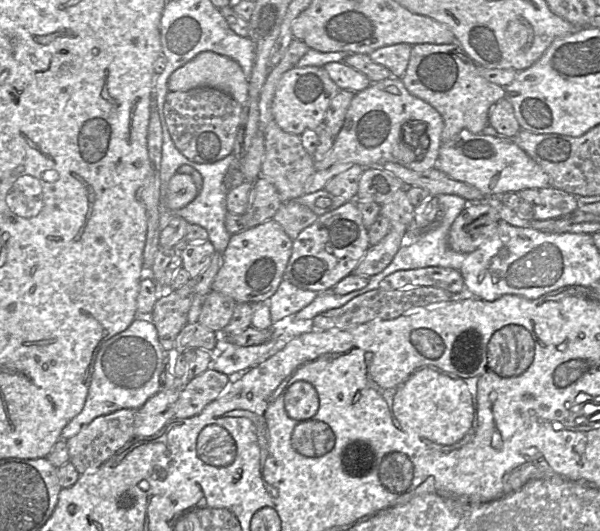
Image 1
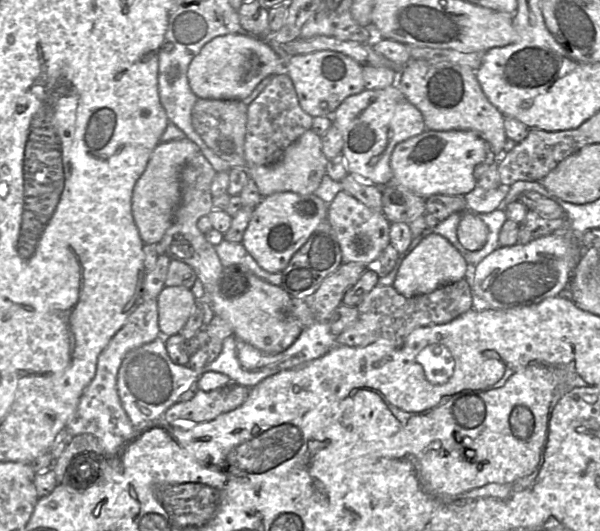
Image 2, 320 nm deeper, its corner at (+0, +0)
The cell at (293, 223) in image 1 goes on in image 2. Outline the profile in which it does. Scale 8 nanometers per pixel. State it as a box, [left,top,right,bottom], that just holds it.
[246,129,327,197]

